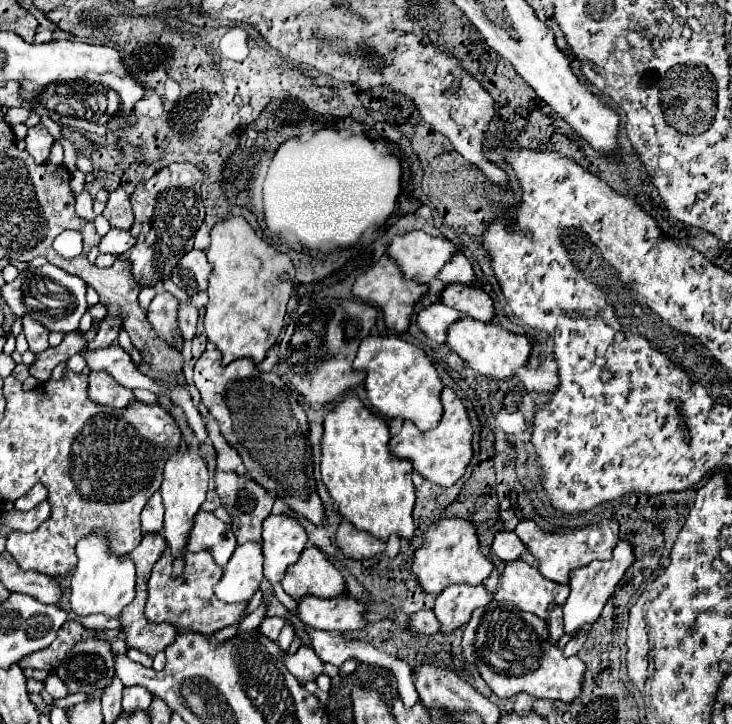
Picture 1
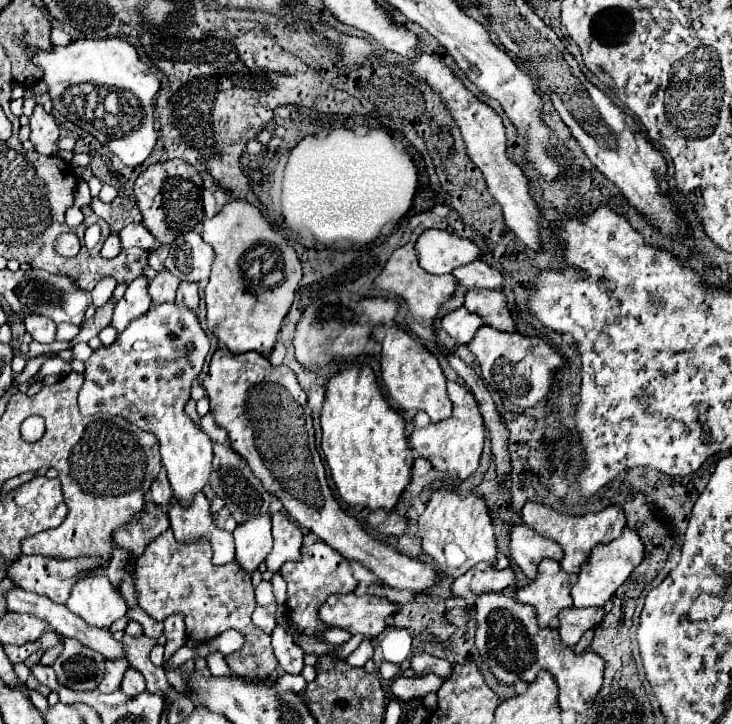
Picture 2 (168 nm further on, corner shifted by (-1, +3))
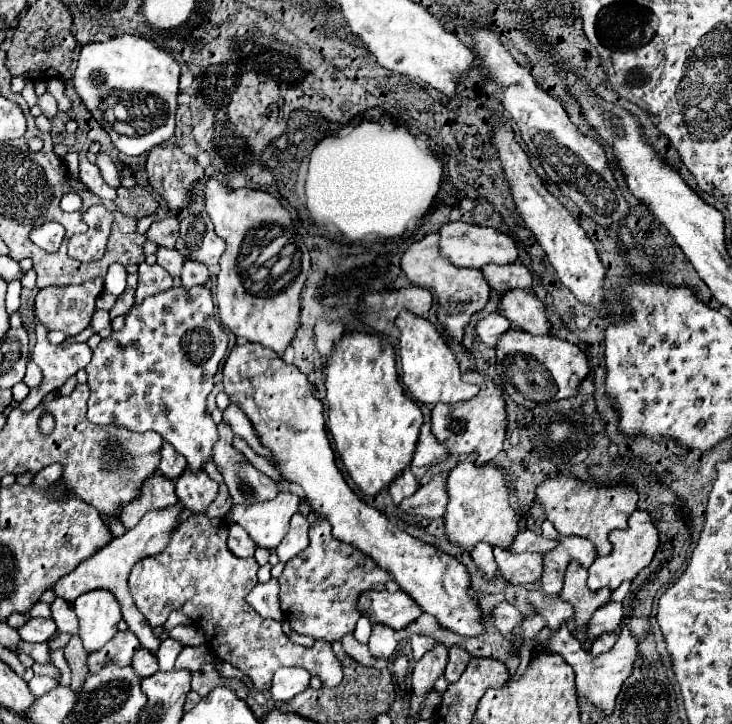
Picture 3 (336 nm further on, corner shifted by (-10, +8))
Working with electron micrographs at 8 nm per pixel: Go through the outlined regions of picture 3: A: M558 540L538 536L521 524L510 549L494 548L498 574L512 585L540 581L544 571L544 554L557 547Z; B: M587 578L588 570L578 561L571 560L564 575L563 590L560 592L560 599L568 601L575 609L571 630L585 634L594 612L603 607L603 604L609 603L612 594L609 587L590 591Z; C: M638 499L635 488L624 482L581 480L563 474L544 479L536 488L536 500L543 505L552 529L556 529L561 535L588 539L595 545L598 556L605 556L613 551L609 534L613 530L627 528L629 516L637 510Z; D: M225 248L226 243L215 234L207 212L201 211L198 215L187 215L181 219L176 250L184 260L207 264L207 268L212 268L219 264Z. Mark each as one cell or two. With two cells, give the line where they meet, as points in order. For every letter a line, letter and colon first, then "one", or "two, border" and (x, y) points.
A: two, border (509, 550), (515, 552), (539, 551), (544, 553)
B: one
C: one
D: one

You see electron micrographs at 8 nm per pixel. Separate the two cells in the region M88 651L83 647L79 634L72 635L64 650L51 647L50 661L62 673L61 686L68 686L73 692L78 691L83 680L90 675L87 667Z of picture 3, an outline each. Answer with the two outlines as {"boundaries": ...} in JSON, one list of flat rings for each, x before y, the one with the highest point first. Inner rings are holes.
{"boundaries":[[[79,634,72,635,64,647,64,656,70,670,70,685,68,687,73,692,78,691,83,685,83,680,90,675,87,667,88,655,90,654,83,647]],[[51,647,50,650,50,661,53,666,55,666,62,673,60,675,61,686,70,685,70,670,64,656,64,650,58,649,56,647]]]}

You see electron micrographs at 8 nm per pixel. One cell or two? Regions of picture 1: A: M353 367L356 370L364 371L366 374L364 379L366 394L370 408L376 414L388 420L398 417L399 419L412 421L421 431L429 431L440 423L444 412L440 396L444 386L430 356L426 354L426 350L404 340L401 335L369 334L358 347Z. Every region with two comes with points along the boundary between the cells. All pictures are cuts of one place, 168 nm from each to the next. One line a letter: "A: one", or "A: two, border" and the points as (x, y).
A: one

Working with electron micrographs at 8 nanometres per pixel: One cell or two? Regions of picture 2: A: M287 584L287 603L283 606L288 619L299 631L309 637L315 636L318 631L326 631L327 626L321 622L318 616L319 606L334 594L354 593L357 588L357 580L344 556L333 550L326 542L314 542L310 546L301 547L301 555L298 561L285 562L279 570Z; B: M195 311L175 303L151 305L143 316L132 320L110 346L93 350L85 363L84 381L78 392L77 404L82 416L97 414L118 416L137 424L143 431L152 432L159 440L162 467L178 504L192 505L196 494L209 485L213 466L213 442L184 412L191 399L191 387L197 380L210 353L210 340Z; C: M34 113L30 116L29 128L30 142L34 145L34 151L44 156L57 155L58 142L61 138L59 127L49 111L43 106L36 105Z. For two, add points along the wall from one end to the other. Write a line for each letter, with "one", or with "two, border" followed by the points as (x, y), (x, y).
A: one
B: one
C: one

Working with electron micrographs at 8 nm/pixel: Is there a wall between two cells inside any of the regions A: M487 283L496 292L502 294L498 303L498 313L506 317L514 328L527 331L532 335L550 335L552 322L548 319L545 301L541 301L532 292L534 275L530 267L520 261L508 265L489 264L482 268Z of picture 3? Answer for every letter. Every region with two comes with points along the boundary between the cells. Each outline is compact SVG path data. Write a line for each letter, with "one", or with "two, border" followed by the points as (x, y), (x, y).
A: two, border (531, 290), (513, 288), (506, 290), (502, 294)

